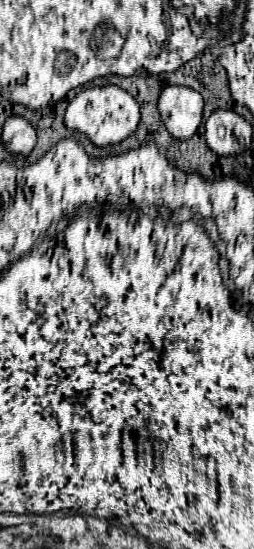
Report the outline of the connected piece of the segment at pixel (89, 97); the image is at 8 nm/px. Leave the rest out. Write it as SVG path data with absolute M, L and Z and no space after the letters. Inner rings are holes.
M91 86L83 92L79 92L67 106L65 110L65 126L69 130L77 130L81 134L85 134L93 146L111 146L111 144L119 144L121 140L125 140L127 136L131 136L139 124L139 104L135 102L135 98L121 90L119 86Z

